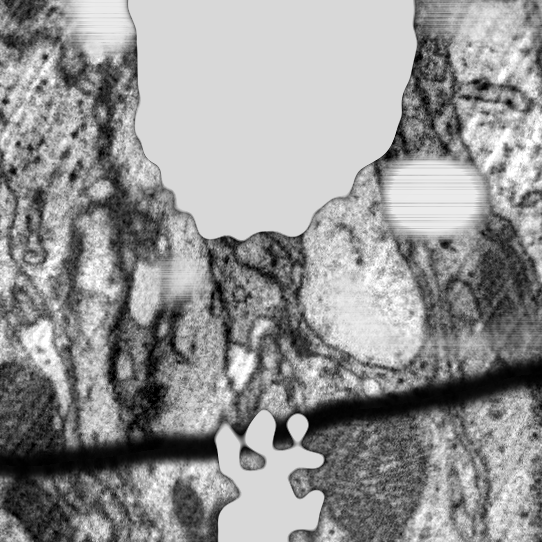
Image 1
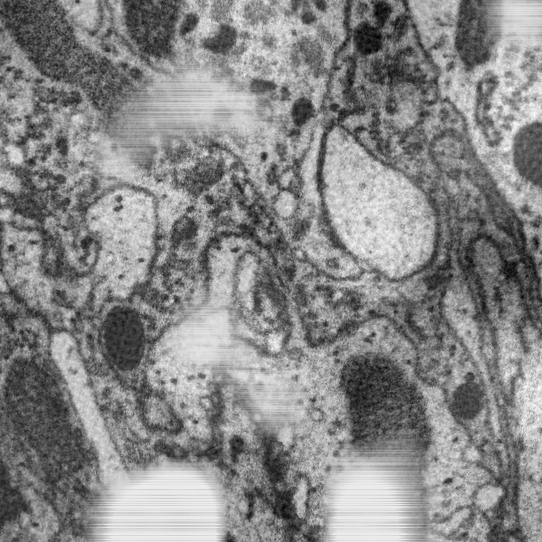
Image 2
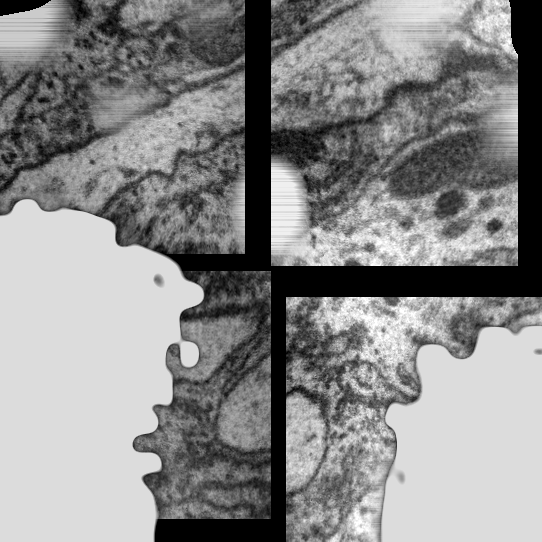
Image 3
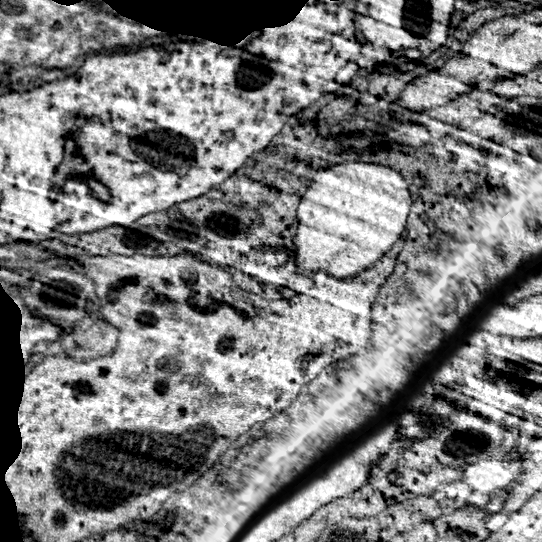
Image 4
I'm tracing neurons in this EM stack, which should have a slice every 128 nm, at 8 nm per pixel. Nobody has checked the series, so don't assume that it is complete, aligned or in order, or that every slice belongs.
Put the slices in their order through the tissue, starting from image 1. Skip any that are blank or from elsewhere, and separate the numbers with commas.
1, 2, 4, 3

